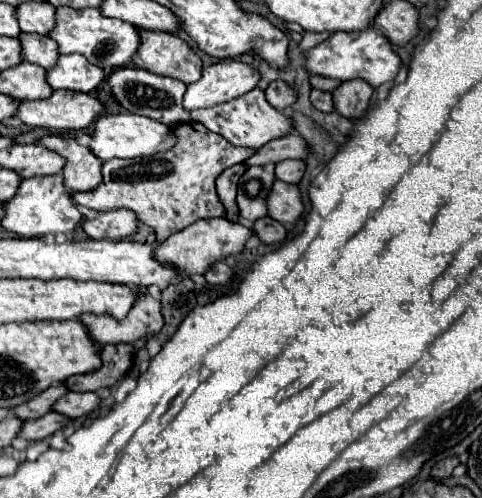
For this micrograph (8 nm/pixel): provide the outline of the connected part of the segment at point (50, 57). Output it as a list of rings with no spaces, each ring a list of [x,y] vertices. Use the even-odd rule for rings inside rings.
[[[21,34],[19,36],[21,46],[25,48],[25,60],[39,64],[43,68],[53,68],[59,60],[59,44],[51,40],[49,36],[37,36],[37,34]]]

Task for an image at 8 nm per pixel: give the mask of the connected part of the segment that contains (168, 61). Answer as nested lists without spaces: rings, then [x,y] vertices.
[[[141,32],[141,52],[133,58],[133,64],[153,74],[163,74],[185,84],[201,78],[203,62],[189,48],[185,40],[165,32]]]

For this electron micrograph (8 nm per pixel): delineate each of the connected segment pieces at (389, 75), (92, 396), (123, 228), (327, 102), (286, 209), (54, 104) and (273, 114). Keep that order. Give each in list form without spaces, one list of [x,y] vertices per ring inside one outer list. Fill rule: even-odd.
[[[365,30],[361,34],[347,34],[347,32],[331,34],[323,44],[315,46],[307,54],[309,72],[321,74],[327,78],[337,78],[343,82],[361,78],[361,80],[367,80],[373,88],[393,82],[395,76],[399,74],[399,68],[401,68],[399,54],[391,48],[389,40],[383,34],[377,34],[375,30]]]
[[[69,392],[67,396],[63,396],[57,404],[55,404],[55,412],[61,412],[69,418],[79,418],[85,416],[93,410],[97,410],[101,406],[101,398],[95,392],[85,392],[85,394],[77,394],[77,392]]]
[[[129,208],[99,212],[83,222],[83,230],[93,240],[121,240],[137,232],[137,214]]]
[[[311,90],[311,104],[321,112],[333,112],[333,96],[323,90]]]
[[[277,180],[273,192],[269,194],[269,216],[281,224],[295,224],[305,210],[301,200],[301,190],[297,184],[285,184]]]
[[[53,92],[45,100],[23,100],[17,116],[29,126],[55,130],[81,130],[105,112],[105,104],[85,92]]]
[[[255,88],[253,92],[247,92],[245,96],[239,96],[233,102],[217,104],[213,108],[192,110],[191,121],[205,124],[209,130],[219,132],[235,146],[249,146],[249,148],[261,148],[267,142],[293,132],[293,120],[283,112],[279,112],[277,108],[273,108],[265,100],[265,92],[261,88]]]

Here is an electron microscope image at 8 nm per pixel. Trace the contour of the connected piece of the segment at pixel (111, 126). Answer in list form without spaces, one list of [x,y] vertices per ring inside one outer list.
[[[103,114],[95,122],[93,130],[93,142],[91,150],[101,160],[113,160],[113,158],[137,158],[137,156],[153,156],[157,152],[167,152],[177,142],[177,136],[171,126],[139,116],[139,114]]]

